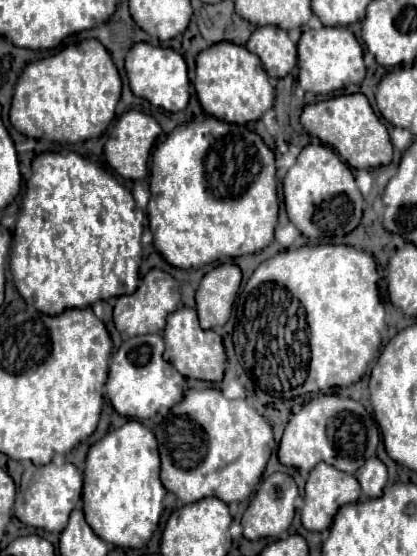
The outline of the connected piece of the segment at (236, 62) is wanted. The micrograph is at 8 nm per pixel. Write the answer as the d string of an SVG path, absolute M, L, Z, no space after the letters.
M227 41L215 43L199 53L195 91L205 113L237 125L245 125L249 121L261 119L261 115L267 109L271 109L275 101L275 89L267 73L263 73L263 65L259 65L259 57L247 53L245 47Z

